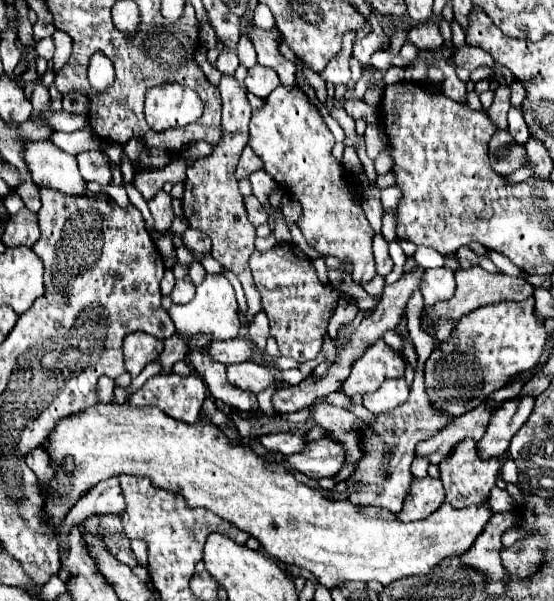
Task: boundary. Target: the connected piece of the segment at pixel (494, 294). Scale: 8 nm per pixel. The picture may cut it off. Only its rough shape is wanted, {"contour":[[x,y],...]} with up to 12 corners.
{"contour":[[480,266],[454,274],[456,292],[422,312],[434,334],[438,320],[522,302],[534,294],[524,278],[488,274]]}

